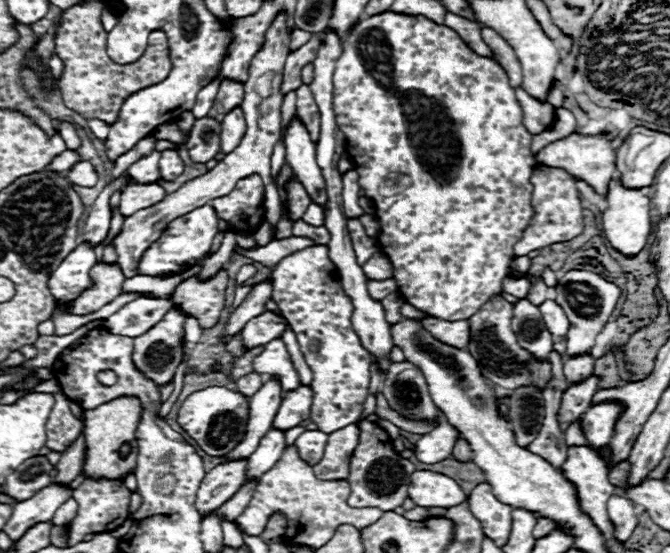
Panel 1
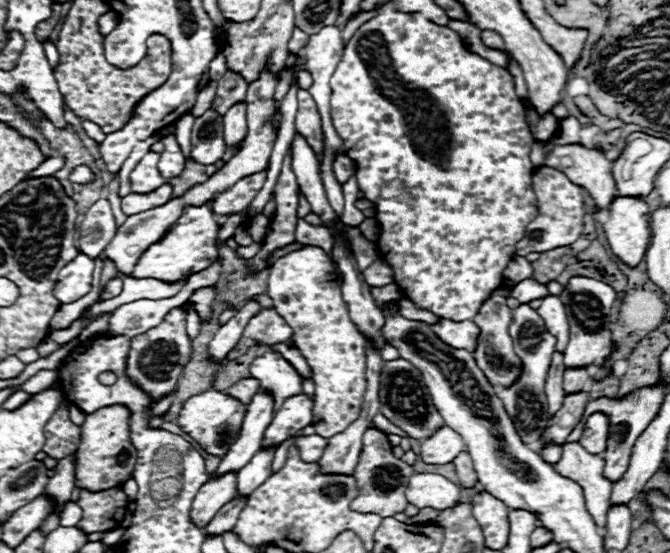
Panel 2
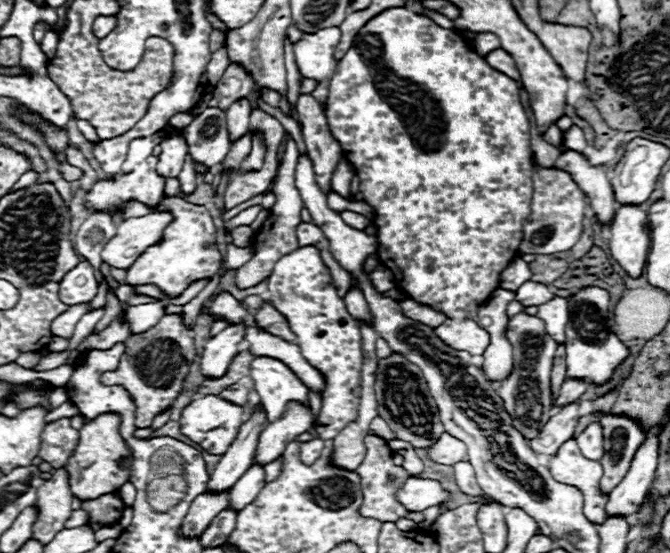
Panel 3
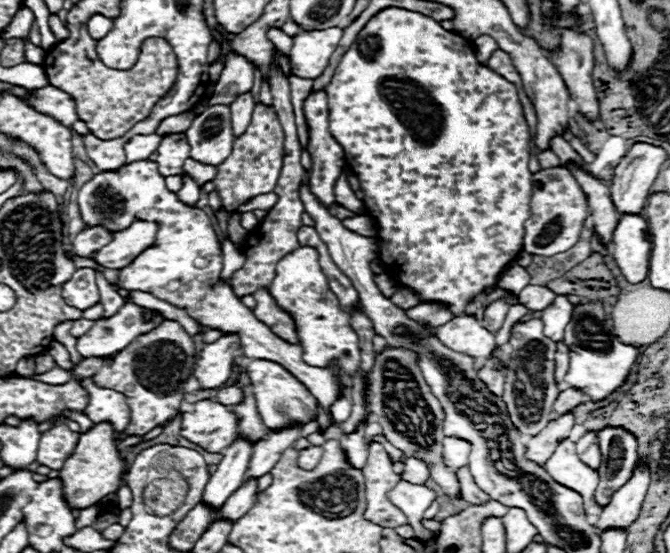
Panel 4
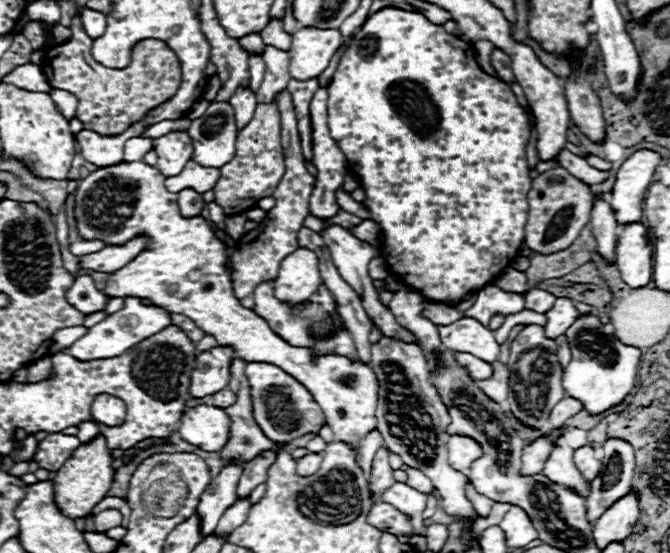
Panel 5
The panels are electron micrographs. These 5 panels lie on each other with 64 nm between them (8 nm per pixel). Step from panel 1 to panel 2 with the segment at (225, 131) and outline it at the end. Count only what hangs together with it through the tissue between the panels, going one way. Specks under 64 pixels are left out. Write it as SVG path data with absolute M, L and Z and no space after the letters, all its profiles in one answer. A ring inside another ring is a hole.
M234 104L226 114L224 114L224 142L228 144L228 152L224 154L224 160L228 160L234 154L234 146L244 140L248 130L246 122L246 104Z

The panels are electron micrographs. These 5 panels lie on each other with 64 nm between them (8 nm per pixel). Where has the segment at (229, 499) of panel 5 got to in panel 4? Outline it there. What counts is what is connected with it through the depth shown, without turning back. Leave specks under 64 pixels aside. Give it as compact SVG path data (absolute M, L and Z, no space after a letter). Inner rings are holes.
M238 436L234 440L234 444L230 444L224 450L224 458L218 464L216 472L210 476L204 496L202 500L212 504L214 508L220 508L226 498L240 486L240 482L244 480L244 472L248 470L248 460L252 456L252 448L254 444L242 436Z

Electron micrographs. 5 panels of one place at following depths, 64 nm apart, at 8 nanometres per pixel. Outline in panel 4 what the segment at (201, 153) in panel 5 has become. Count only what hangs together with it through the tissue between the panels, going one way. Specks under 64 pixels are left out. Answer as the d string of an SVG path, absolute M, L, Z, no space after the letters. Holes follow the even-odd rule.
M208 106L194 118L192 126L184 132L190 144L190 158L208 166L222 164L232 154L232 126L228 106Z

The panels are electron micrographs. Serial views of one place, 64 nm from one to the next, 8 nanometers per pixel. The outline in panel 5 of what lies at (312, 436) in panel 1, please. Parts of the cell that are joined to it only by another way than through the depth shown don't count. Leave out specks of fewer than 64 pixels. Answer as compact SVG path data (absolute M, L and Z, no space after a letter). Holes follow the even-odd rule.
M306 454L306 456L298 458L296 472L300 476L310 476L310 474L314 474L320 468L320 462L322 462L322 454Z

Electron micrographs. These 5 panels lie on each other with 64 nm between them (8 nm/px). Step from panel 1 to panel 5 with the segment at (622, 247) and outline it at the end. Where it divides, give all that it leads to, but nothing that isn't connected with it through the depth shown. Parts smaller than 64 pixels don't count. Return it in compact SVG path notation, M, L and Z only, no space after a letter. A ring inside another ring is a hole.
M642 222L624 224L616 236L616 266L630 288L646 286L652 280L652 242Z

